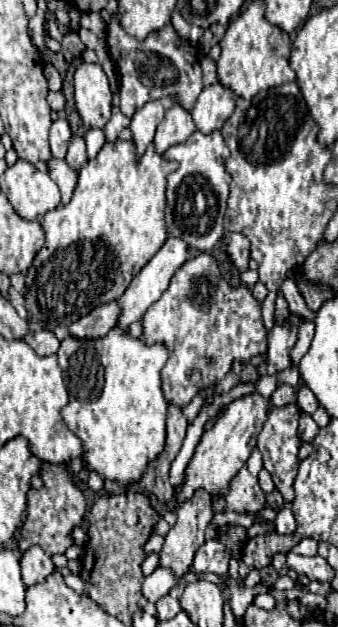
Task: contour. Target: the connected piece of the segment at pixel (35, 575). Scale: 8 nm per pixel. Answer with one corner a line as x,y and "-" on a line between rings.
31,545
29,549
21,551
19,561
21,561
21,577
27,587
41,583
55,569
51,557
39,545

